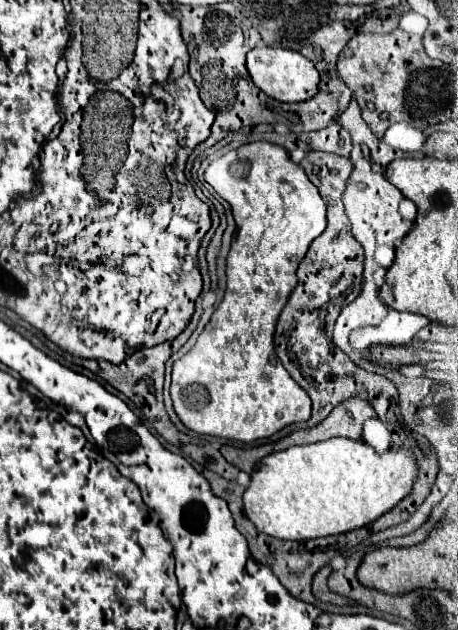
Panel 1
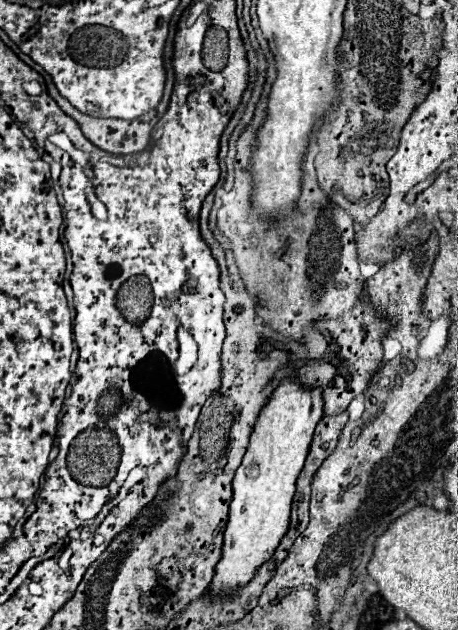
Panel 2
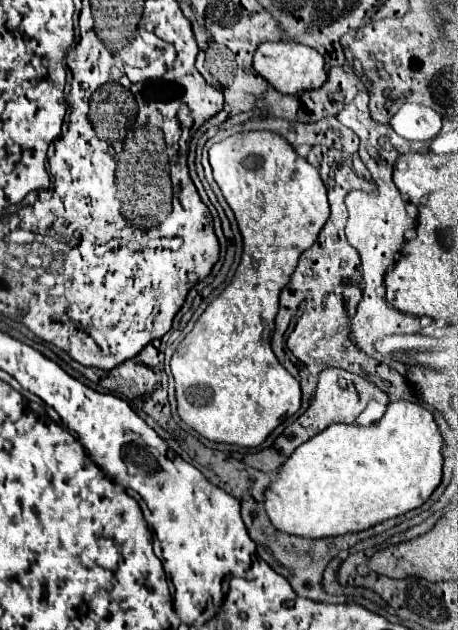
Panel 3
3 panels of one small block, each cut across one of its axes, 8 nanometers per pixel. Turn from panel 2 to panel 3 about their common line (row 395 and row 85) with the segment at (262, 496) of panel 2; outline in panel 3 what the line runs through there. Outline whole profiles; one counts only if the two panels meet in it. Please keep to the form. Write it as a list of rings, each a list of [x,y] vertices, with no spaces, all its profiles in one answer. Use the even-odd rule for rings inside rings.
[[[286,40],[262,42],[254,54],[254,68],[282,94],[320,88],[326,82],[326,66],[322,54],[318,54],[314,48],[304,46],[300,42],[286,42]]]

